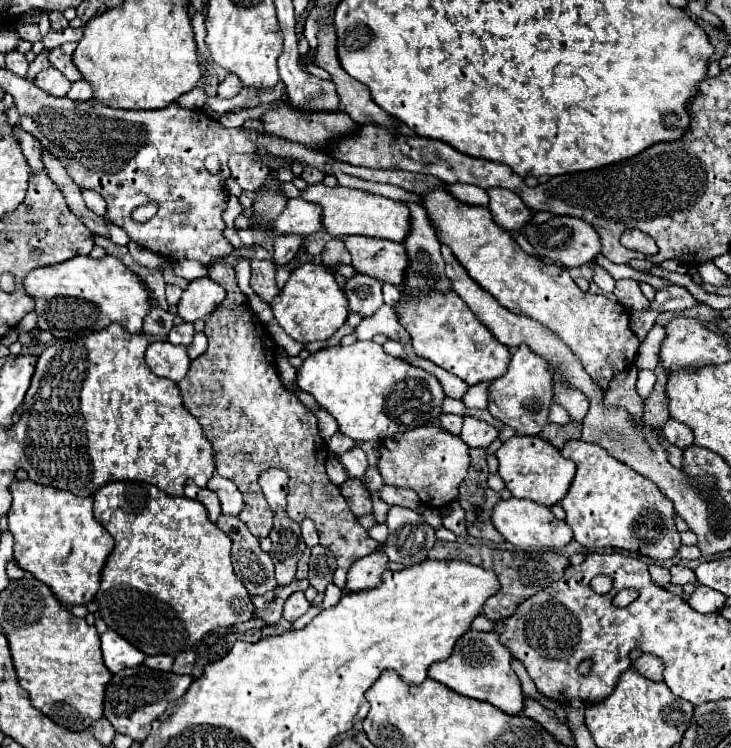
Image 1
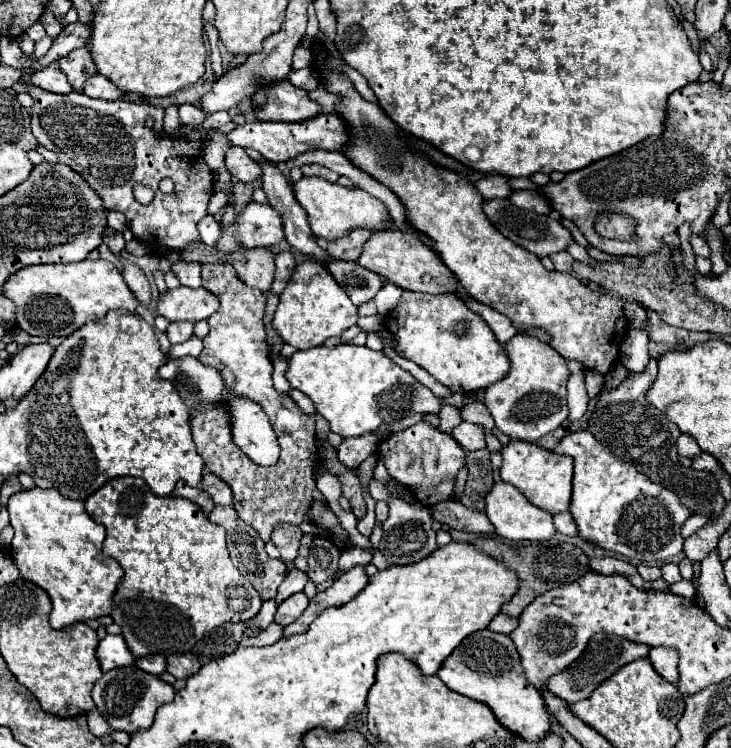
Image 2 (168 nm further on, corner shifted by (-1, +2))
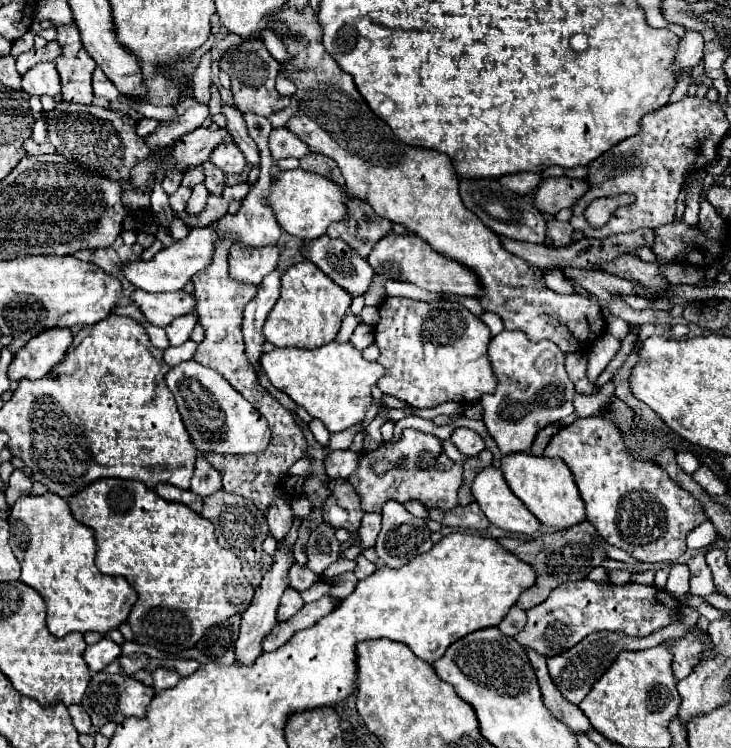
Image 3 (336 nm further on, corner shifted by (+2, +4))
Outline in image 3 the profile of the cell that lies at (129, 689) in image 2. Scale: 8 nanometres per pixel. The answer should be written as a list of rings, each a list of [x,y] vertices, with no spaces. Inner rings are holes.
[[[94,673],[86,695],[82,697],[82,707],[86,709],[86,713],[90,715],[90,721],[94,727],[102,727],[108,721],[114,723],[122,723],[124,717],[144,717],[146,715],[146,707],[154,697],[154,689],[136,681],[134,677],[126,677],[122,673],[116,675],[108,675],[108,673]]]

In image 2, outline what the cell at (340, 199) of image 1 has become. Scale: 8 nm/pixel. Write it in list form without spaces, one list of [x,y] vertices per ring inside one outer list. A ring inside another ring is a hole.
[[[303,177],[301,181],[293,183],[293,193],[295,193],[295,199],[301,203],[301,207],[307,211],[309,225],[315,237],[325,237],[331,241],[331,239],[347,235],[351,229],[385,231],[391,225],[389,211],[385,209],[385,205],[357,187],[347,189],[337,183],[329,183],[325,179]]]

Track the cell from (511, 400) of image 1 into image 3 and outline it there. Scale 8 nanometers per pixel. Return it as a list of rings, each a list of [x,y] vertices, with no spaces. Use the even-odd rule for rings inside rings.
[[[504,329],[492,337],[488,357],[498,385],[492,395],[480,399],[484,407],[482,423],[486,425],[488,435],[496,441],[500,457],[526,453],[540,429],[574,413],[574,383],[566,373],[564,353],[548,339],[534,343],[522,331]]]

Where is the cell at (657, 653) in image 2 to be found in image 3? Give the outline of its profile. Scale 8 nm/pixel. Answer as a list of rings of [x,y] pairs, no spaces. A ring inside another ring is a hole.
[[[700,616],[695,629],[691,633],[686,634],[684,639],[670,641],[672,653],[674,653],[672,669],[674,669],[674,677],[678,681],[684,679],[686,675],[690,675],[692,669],[696,667],[698,655],[702,655],[705,648],[702,639],[698,636],[698,632],[706,633],[708,631],[708,625],[710,625],[710,621],[706,617]]]

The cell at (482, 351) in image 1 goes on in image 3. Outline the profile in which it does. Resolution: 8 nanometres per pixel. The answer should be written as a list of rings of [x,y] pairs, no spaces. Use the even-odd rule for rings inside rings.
[[[386,297],[380,305],[380,321],[374,329],[374,341],[380,349],[378,363],[384,367],[384,377],[378,381],[382,393],[388,393],[410,407],[438,407],[446,401],[476,403],[482,395],[496,389],[496,377],[488,359],[490,329],[480,317],[472,315],[458,303],[414,301],[402,297]]]

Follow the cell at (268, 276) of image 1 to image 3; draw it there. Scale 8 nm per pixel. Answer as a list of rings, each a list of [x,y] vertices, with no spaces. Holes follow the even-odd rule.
[[[234,243],[230,247],[228,263],[230,263],[230,275],[236,281],[260,285],[262,279],[272,273],[278,267],[278,247],[240,247]]]

